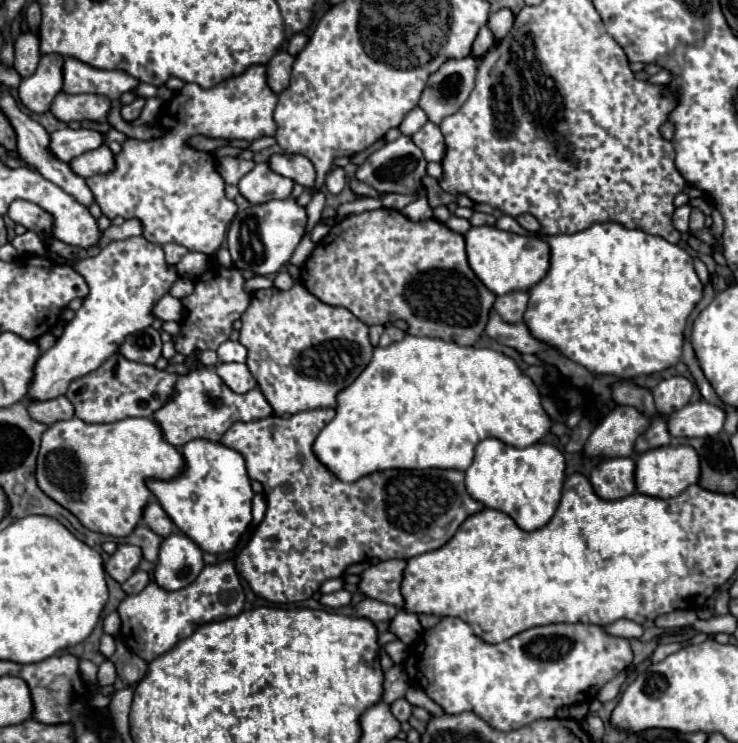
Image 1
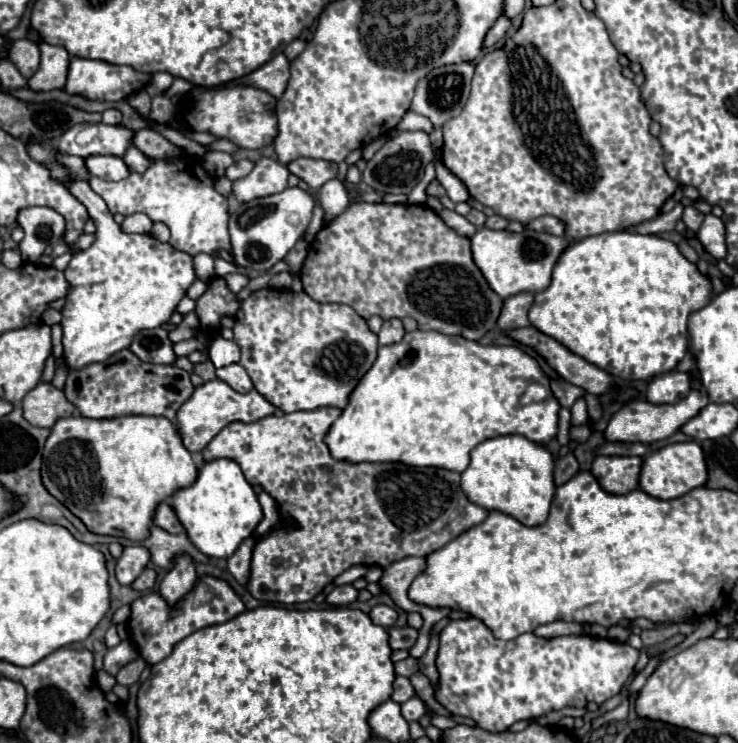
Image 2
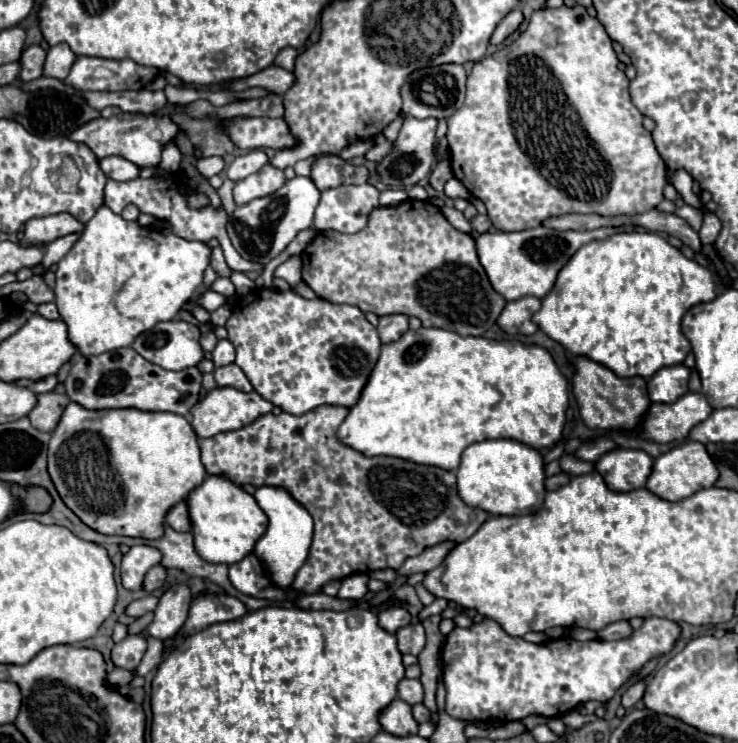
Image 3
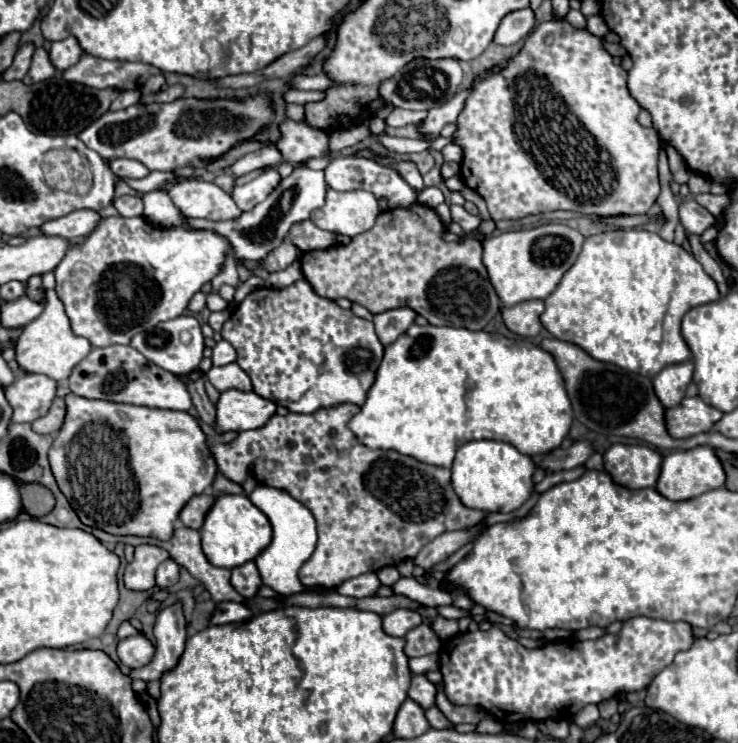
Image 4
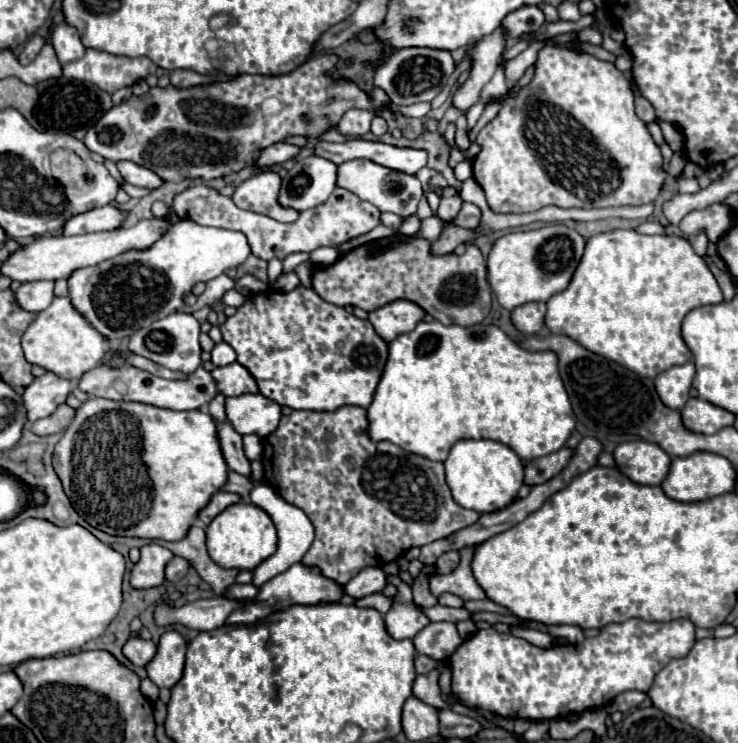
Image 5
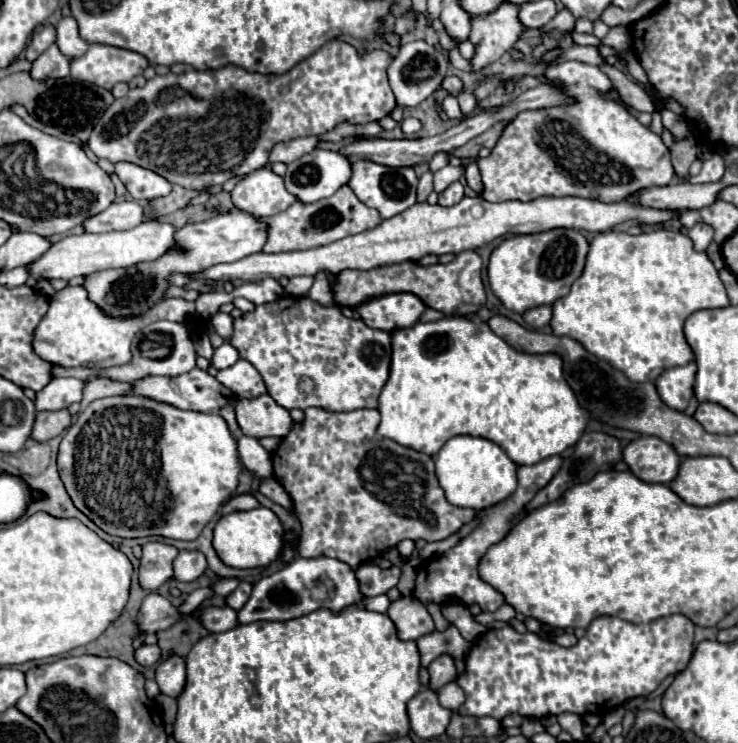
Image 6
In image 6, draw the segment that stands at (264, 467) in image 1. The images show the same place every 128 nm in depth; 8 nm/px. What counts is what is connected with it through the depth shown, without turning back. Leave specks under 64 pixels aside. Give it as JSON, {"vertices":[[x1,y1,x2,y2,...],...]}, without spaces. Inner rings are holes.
{"vertices":[[308,408,304,414,304,422,294,424,290,434,284,436,280,446,272,452,274,478,292,496,294,512,302,524,298,542,298,554,302,558,330,556,356,570,360,564,380,556,388,546,396,546,404,538,438,542,474,520,474,510,448,504,438,484,432,456,376,434,380,424,378,410,328,412,324,408]]}

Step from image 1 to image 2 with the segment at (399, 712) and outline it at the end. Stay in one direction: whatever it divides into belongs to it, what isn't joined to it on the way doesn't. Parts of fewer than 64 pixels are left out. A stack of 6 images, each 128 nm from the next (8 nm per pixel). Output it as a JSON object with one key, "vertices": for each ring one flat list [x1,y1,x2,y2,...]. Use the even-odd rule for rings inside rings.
{"vertices":[[412,698,408,702,402,704,402,716,412,722,412,720,420,720,420,716,426,712,426,704,420,698]]}

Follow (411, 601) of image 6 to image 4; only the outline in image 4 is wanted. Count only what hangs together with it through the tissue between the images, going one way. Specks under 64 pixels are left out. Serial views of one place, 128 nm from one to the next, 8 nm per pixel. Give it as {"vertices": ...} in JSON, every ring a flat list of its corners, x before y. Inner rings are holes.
{"vertices":[[386,566,377,572,380,582,385,586,391,586,397,582,401,575,396,566],[394,610,390,614,382,616,382,628,390,636,404,636,412,628,422,624,422,614,412,612,412,610]]}

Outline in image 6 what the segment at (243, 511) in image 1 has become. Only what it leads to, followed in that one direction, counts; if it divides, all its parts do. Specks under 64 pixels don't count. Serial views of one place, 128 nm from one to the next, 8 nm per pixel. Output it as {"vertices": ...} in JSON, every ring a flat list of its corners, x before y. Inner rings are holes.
{"vertices":[[254,508,248,512,224,514,214,526,214,548,220,560,232,568,262,568,274,562,280,554,284,528,280,518,270,508]]}

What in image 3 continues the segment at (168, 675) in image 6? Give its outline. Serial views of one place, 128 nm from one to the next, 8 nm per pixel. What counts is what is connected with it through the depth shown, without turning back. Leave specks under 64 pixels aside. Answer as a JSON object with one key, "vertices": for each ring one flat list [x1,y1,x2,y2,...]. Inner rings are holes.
{"vertices":[[186,584,172,586,160,598,158,608,154,610,154,620,152,620,152,624,148,624,146,634,154,636,158,640,174,638,188,618,190,602,192,602,192,594],[114,668,112,672,108,672,108,682,110,682,114,688,120,688,120,686,128,686,134,676,136,676,136,674,130,672,130,670]]}

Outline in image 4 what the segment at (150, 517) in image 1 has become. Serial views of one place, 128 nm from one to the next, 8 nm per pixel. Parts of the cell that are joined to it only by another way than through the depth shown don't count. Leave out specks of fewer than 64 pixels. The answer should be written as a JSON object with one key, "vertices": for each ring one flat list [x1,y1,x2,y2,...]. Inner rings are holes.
{"vertices":[[204,492,204,494,200,494,200,496,194,496,194,498,184,506,184,510,180,512,182,524,188,526,188,528,200,530,202,524,204,524,206,514,208,514,208,510,212,508,214,502,216,502,216,496,214,496,214,494,208,494,208,492]]}

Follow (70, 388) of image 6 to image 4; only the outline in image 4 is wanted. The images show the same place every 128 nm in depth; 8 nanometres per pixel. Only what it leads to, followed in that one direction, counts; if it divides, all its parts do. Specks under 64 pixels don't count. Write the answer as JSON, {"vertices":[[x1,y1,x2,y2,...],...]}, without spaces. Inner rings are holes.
{"vertices":[[44,374,20,376,10,388,6,388,6,398,14,408,12,422,34,422,48,414,52,400,56,398,56,382]]}

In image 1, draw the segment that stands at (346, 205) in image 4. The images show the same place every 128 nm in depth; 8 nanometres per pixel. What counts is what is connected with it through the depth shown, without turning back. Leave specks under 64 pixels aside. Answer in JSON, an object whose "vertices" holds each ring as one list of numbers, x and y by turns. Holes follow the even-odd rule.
{"vertices":[[336,168,326,176,326,188,328,188,330,194,340,194,344,184,346,184,346,180,344,180,344,170,342,168]]}

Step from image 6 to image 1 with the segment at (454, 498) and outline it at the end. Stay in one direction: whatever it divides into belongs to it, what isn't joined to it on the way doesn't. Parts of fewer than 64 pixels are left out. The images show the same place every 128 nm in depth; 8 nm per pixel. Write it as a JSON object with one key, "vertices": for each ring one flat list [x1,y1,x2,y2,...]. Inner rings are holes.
{"vertices":[[486,438,476,446,474,462,464,474,468,494,474,500,508,514,522,530,532,532,548,524,558,508,564,484,564,456,558,448,542,442,516,448,502,440]]}

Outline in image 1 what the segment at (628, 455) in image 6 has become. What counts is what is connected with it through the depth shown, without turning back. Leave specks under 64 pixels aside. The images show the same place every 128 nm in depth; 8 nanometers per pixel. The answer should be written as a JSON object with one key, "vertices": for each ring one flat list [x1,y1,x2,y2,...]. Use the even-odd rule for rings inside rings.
{"vertices":[[606,458,590,474,596,494,604,500,618,500,636,492,634,458]]}

